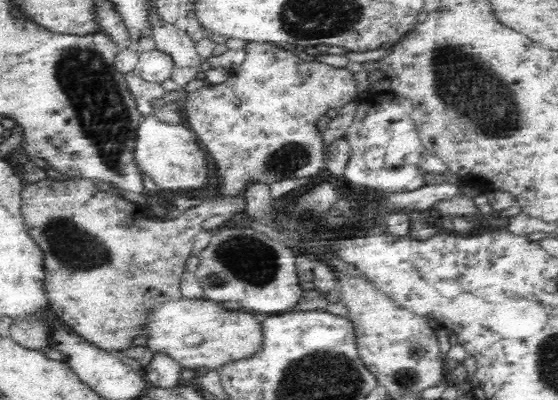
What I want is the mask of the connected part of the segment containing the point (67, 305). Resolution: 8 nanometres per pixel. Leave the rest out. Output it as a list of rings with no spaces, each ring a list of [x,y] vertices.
[[[44,178],[32,184],[26,184],[21,192],[22,197],[22,219],[25,222],[32,240],[38,244],[38,248],[44,252],[44,282],[43,289],[46,295],[50,310],[53,311],[58,319],[61,319],[73,331],[80,335],[84,340],[92,343],[94,347],[100,348],[102,351],[124,351],[131,348],[133,340],[140,335],[143,327],[143,320],[145,314],[156,305],[162,304],[164,301],[178,300],[181,297],[179,289],[180,275],[185,271],[186,259],[192,254],[193,236],[202,230],[202,222],[211,218],[212,216],[226,216],[232,214],[242,214],[244,208],[247,206],[246,197],[240,195],[237,197],[218,197],[216,200],[204,202],[199,206],[182,211],[178,216],[170,220],[164,218],[157,218],[144,212],[144,208],[140,210],[132,210],[132,202],[124,200],[124,197],[112,196],[108,192],[102,192],[94,188],[94,184],[90,180],[52,180],[52,178]]]

